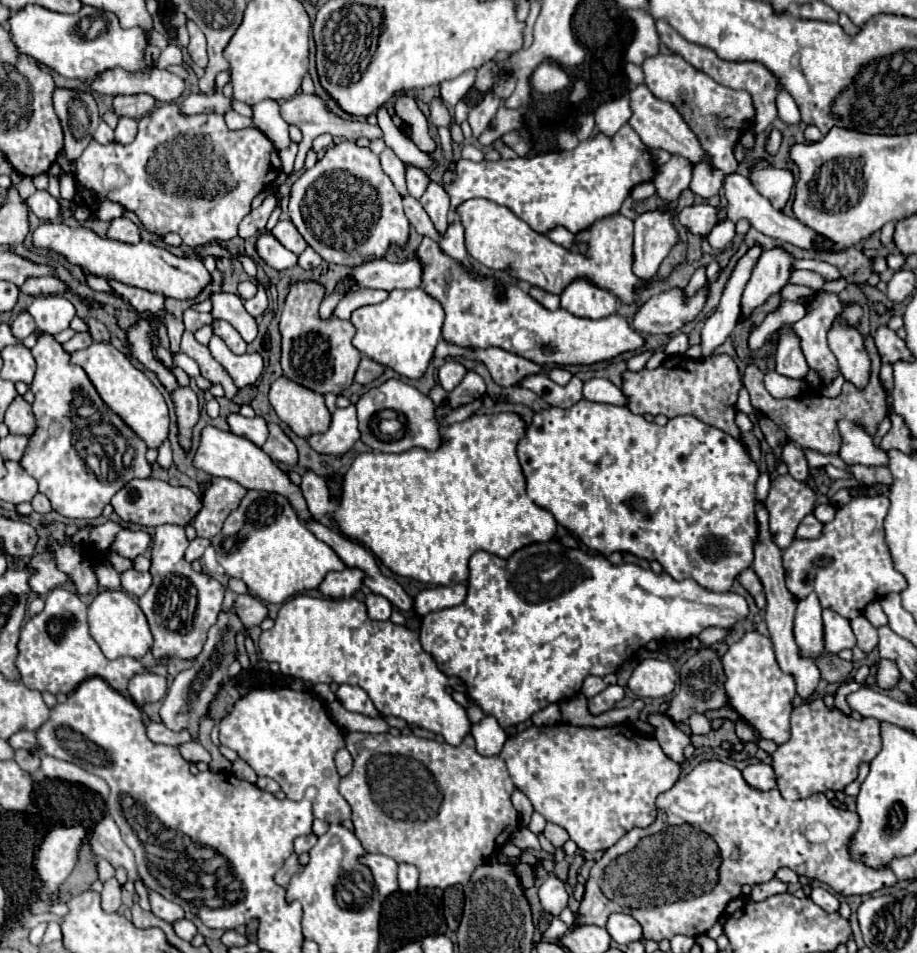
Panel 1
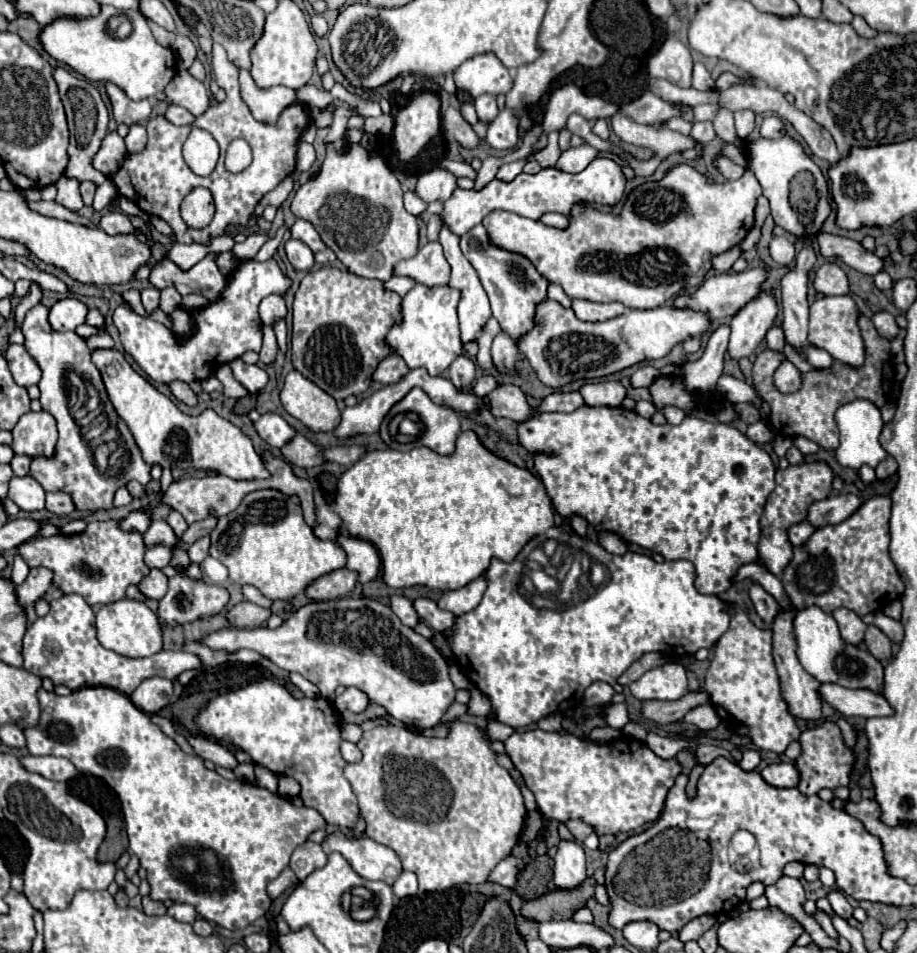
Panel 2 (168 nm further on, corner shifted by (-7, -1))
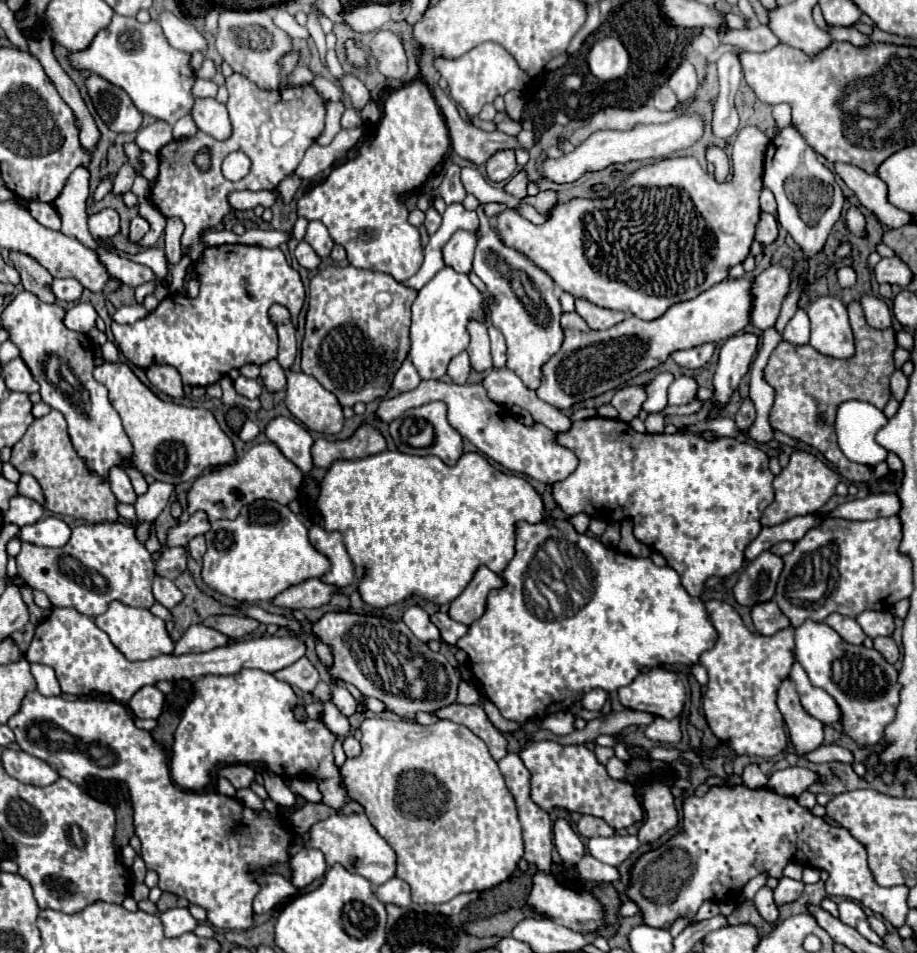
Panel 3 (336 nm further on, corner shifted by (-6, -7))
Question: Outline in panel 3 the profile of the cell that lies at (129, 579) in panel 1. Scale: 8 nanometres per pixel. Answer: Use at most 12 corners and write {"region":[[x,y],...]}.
{"region":[[154,578],[154,598],[170,610],[182,600],[172,580]]}

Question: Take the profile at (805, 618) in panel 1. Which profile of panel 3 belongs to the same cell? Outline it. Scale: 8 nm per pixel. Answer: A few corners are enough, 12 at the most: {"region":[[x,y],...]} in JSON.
{"region":[[824,622],[794,632],[810,684],[874,746],[894,720],[898,670]]}

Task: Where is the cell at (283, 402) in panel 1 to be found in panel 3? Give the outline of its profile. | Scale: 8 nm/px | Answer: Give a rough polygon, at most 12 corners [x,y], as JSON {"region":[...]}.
{"region":[[285,372],[286,408],[308,428],[338,434],[342,408],[314,376]]}

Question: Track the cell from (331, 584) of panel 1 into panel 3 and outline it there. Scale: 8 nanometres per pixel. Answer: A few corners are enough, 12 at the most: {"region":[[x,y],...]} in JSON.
{"region":[[320,578],[284,590],[280,608],[320,608],[338,588]]}

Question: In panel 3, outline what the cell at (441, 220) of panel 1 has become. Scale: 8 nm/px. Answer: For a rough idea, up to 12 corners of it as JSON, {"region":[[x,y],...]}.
{"region":[[468,320],[468,356],[474,370],[492,368],[484,322]]}

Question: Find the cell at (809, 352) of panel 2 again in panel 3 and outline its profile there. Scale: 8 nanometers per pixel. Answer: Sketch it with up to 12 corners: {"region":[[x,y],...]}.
{"region":[[798,310],[786,324],[782,338],[794,346],[804,346],[810,336],[810,322]]}

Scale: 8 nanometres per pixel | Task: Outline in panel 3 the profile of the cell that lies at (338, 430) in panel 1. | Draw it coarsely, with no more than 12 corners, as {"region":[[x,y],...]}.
{"region":[[422,380],[384,398],[392,422],[434,400],[482,454],[544,484],[576,468],[552,430],[492,404],[482,384]]}

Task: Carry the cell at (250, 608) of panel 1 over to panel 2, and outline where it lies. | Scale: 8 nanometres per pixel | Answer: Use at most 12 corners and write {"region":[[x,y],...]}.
{"region":[[241,602],[227,612],[237,628],[263,626],[271,610]]}

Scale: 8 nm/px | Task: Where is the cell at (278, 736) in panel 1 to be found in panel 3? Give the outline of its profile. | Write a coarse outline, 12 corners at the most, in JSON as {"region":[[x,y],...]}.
{"region":[[268,672],[204,676],[174,734],[172,778],[262,762],[350,796],[322,720],[296,720]]}

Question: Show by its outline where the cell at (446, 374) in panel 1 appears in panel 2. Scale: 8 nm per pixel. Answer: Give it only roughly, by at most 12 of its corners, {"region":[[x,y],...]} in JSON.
{"region":[[467,354],[449,366],[449,378],[457,388],[471,386],[475,362]]}

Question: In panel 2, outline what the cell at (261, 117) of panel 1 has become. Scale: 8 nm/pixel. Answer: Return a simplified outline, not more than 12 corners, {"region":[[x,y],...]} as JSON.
{"region":[[247,70],[239,82],[245,104],[261,122],[275,122],[297,100],[285,86],[259,88]]}

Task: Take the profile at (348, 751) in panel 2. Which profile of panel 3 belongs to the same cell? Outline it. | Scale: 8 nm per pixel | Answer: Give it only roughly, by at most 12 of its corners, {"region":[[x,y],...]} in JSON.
{"region":[[352,734],[344,738],[348,758],[360,756],[360,742]]}

